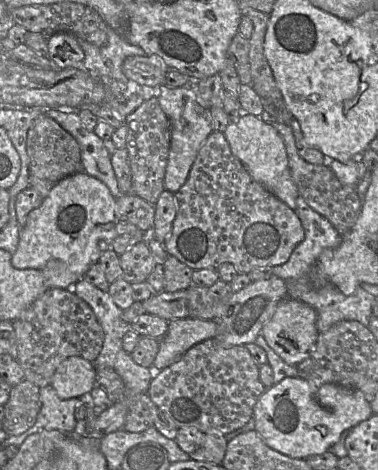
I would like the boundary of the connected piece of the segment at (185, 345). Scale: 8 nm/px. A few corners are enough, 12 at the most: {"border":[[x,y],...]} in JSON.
{"border":[[170,320],[152,369],[220,333],[215,320]]}

